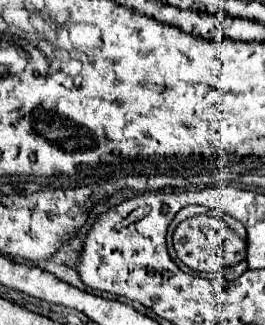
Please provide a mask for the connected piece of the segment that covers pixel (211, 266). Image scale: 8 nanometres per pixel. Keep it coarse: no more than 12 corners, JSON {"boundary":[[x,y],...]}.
{"boundary":[[194,215],[174,231],[190,269],[214,273],[244,259],[222,219]]}

